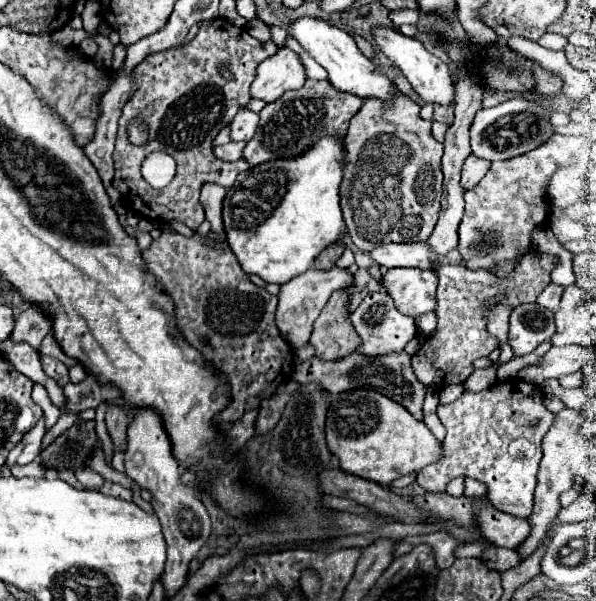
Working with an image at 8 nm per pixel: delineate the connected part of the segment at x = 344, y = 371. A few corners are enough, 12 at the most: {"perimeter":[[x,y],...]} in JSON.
{"perimeter":[[352,353],[294,363],[292,379],[328,393],[374,389],[422,421],[426,387],[410,355]]}

